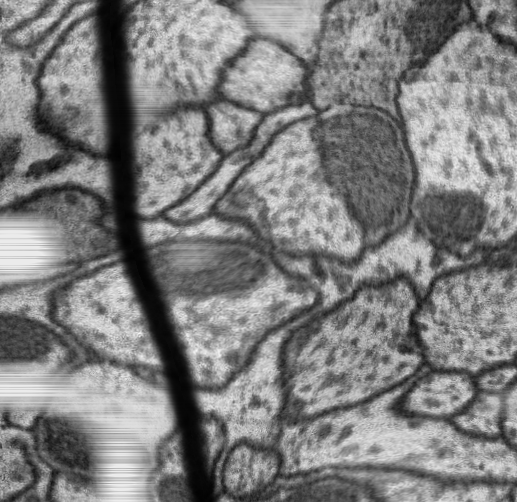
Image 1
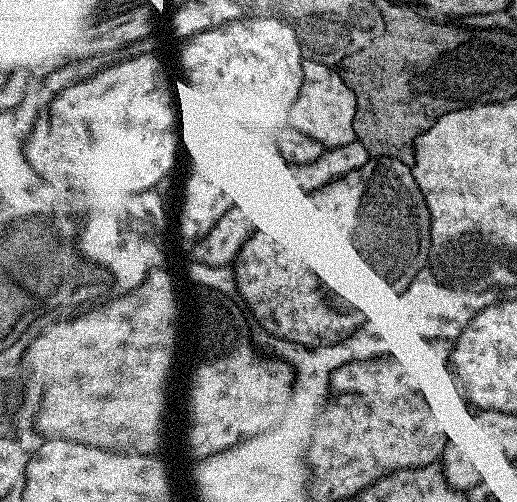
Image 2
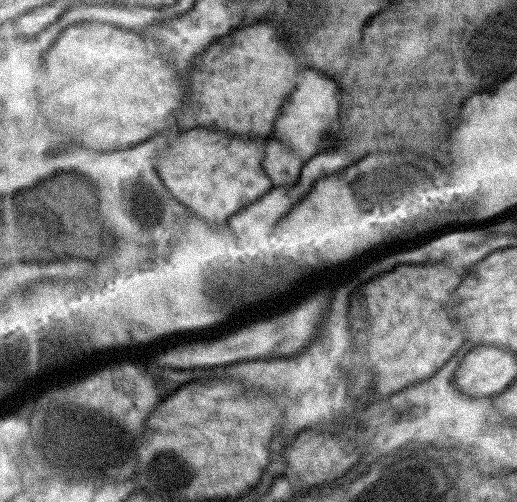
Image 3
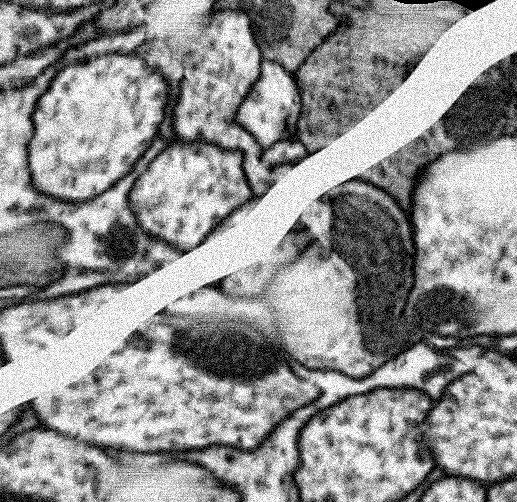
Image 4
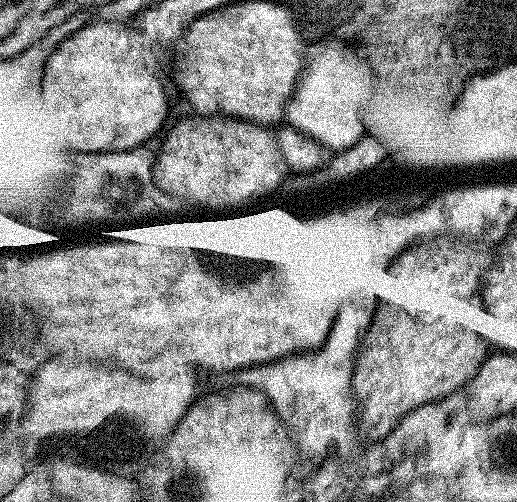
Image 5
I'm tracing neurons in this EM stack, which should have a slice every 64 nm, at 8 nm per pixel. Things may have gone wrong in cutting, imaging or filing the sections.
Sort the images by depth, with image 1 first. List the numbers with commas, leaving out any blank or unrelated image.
1, 3, 4, 5, 2

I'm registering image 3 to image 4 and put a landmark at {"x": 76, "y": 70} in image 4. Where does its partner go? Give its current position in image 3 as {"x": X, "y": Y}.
{"x": 77, "y": 32}

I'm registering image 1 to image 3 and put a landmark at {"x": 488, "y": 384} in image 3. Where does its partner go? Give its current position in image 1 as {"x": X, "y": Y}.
{"x": 440, "y": 408}

